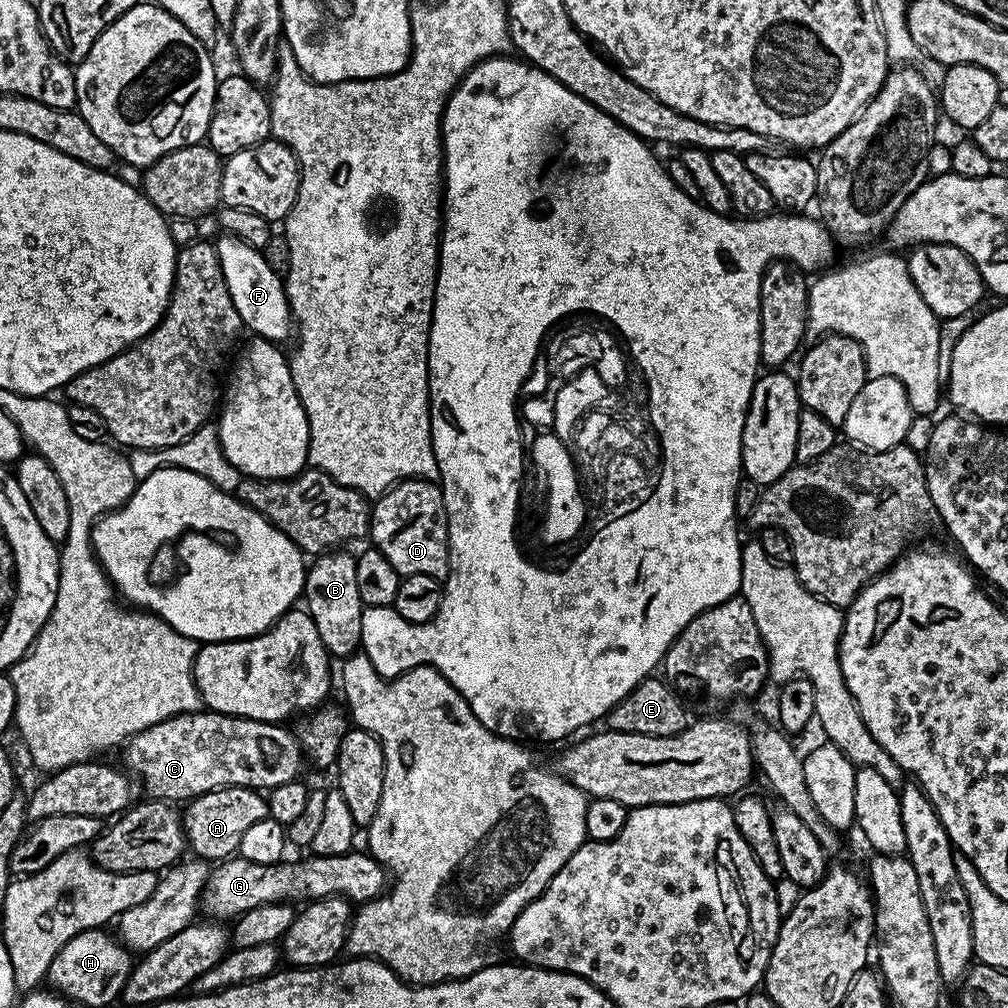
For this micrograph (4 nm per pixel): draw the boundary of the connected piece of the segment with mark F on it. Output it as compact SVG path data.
M227 234L217 237L214 243L218 262L222 266L222 278L226 278L226 290L230 290L230 298L234 301L234 310L238 310L241 325L265 340L281 342L286 339L288 331L293 331L294 321L281 273L270 270L261 249L246 246L246 242Z

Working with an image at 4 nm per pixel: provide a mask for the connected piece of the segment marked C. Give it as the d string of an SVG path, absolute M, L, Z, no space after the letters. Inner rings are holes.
M211 710L183 712L137 732L131 740L127 741L122 748L125 764L123 767L137 781L140 779L144 783L144 788L148 791L147 795L154 800L187 802L194 796L213 792L215 788L271 790L301 775L300 742L296 738L295 731L288 729L287 732L284 727L285 725L280 722L227 716Z

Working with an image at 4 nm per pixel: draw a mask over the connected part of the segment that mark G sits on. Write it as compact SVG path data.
M353 850L346 854L337 856L317 856L309 855L309 860L304 860L301 864L288 864L281 862L278 864L259 864L239 858L229 858L211 869L208 877L208 884L204 887L202 897L202 912L205 917L216 922L228 922L233 918L238 918L244 912L254 910L254 906L263 904L282 904L285 902L311 902L321 900L327 896L342 896L349 902L357 905L367 904L370 900L377 900L386 891L386 869L383 864L378 863L367 851Z

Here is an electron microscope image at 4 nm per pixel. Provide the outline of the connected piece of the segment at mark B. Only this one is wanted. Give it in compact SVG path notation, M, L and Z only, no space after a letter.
M333 550L324 553L322 556L315 557L307 565L304 574L304 595L303 603L306 610L311 614L314 626L318 626L318 638L322 638L322 646L328 651L329 657L343 658L353 656L361 647L362 638L362 618L360 613L362 605L358 598L358 577L356 574L356 556L353 553L344 552L348 550Z

